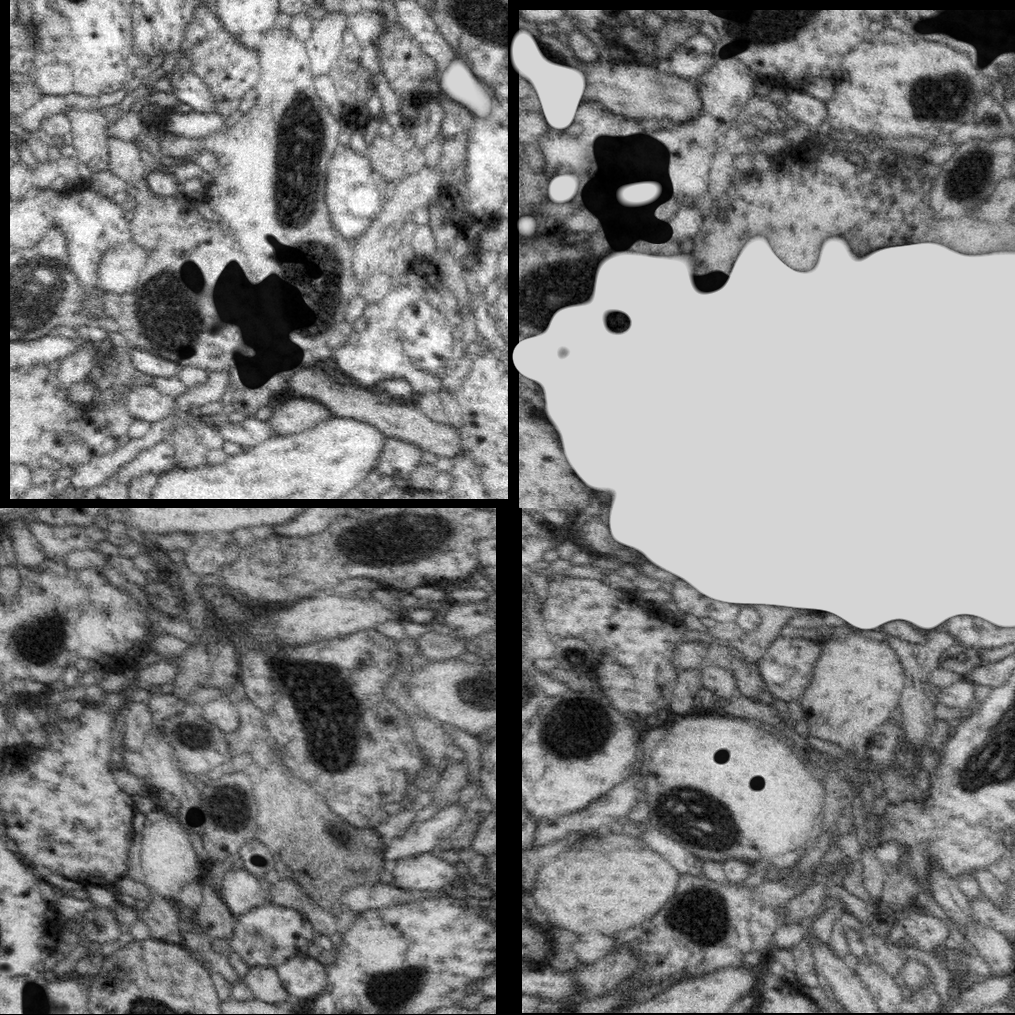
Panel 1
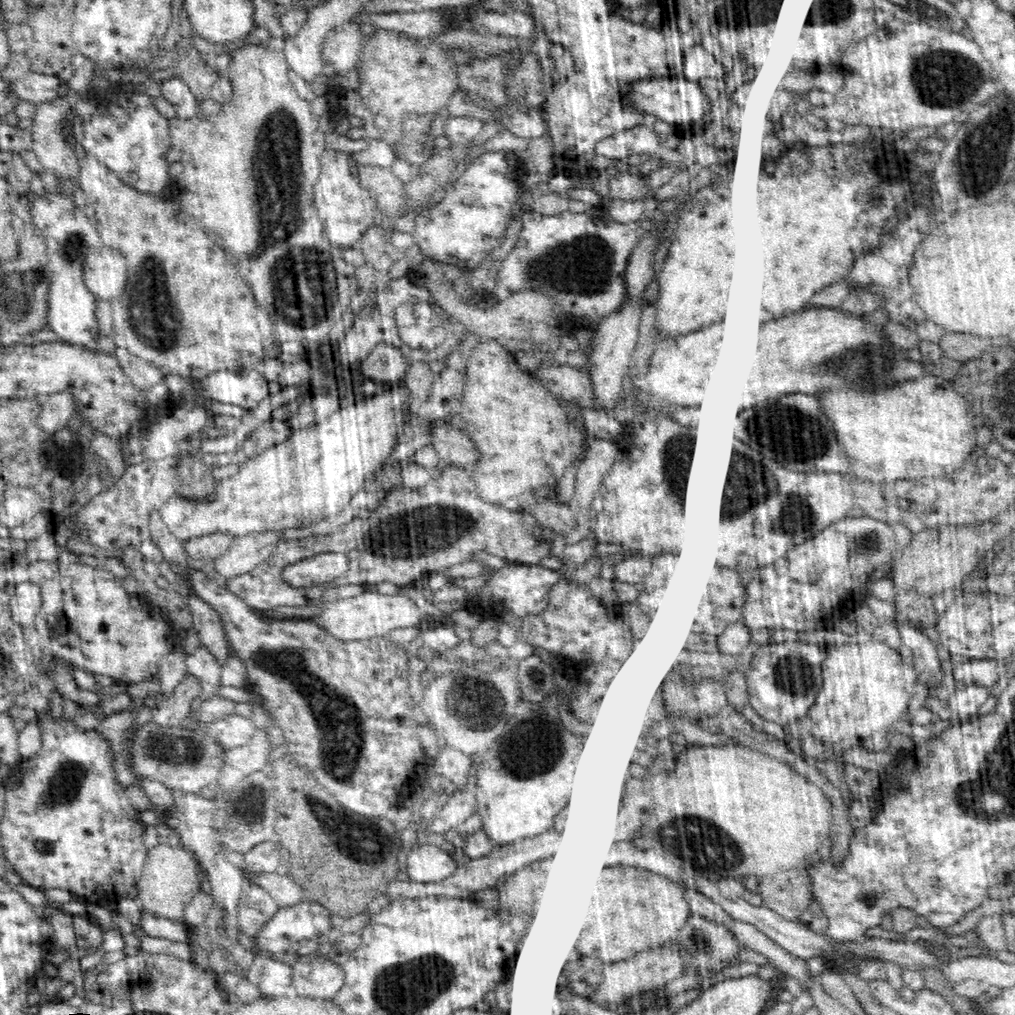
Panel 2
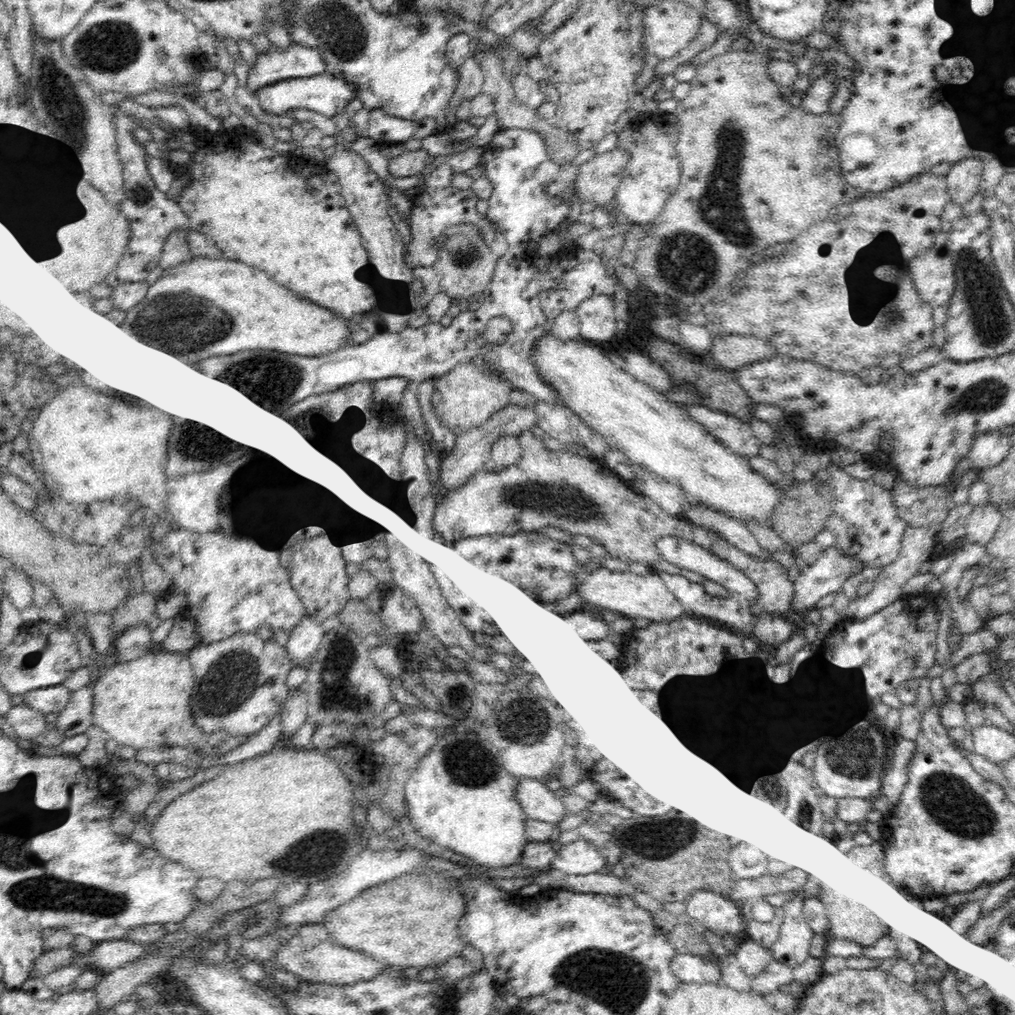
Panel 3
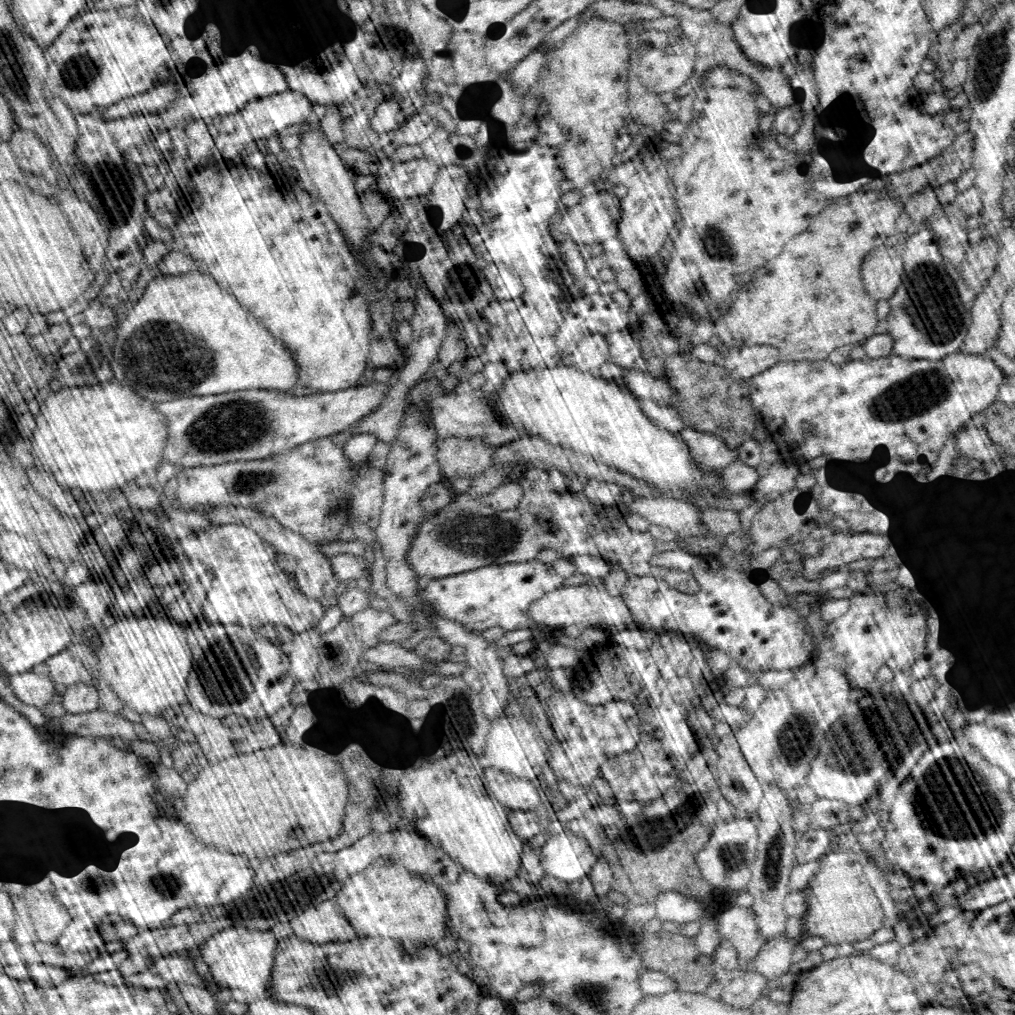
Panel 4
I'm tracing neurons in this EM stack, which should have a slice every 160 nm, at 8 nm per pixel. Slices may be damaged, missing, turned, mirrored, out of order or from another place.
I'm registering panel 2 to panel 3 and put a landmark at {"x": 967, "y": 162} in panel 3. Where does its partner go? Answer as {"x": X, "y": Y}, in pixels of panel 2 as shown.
{"x": 61, "y": 160}

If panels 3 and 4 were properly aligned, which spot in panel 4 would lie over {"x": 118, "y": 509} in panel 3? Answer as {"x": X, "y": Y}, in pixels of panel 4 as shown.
{"x": 124, "y": 488}

